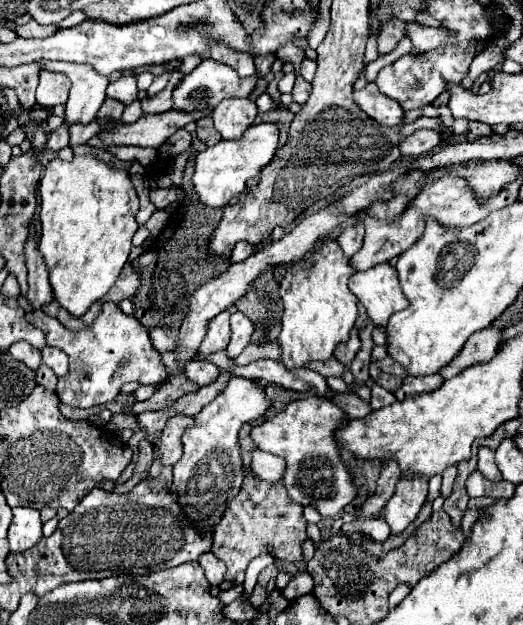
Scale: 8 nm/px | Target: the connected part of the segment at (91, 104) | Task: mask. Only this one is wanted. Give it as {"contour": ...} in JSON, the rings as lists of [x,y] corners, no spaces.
{"contour":[[[41,60],[39,64],[48,71],[64,72],[72,80],[70,98],[66,102],[66,124],[92,122],[106,98],[108,76],[100,76],[88,64],[47,60]]]}

